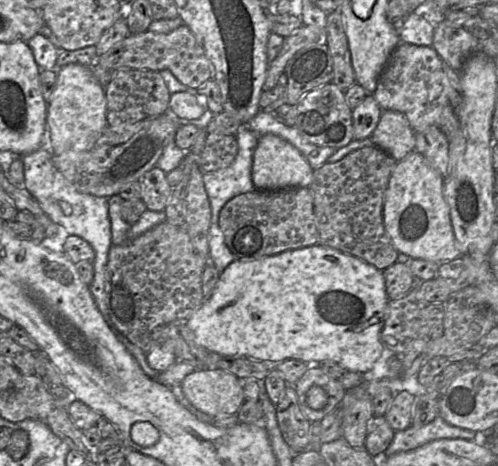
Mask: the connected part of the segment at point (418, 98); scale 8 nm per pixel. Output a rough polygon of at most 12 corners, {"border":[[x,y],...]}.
{"border":[[398,44],[373,96],[415,132],[440,127],[450,83],[432,46]]}

